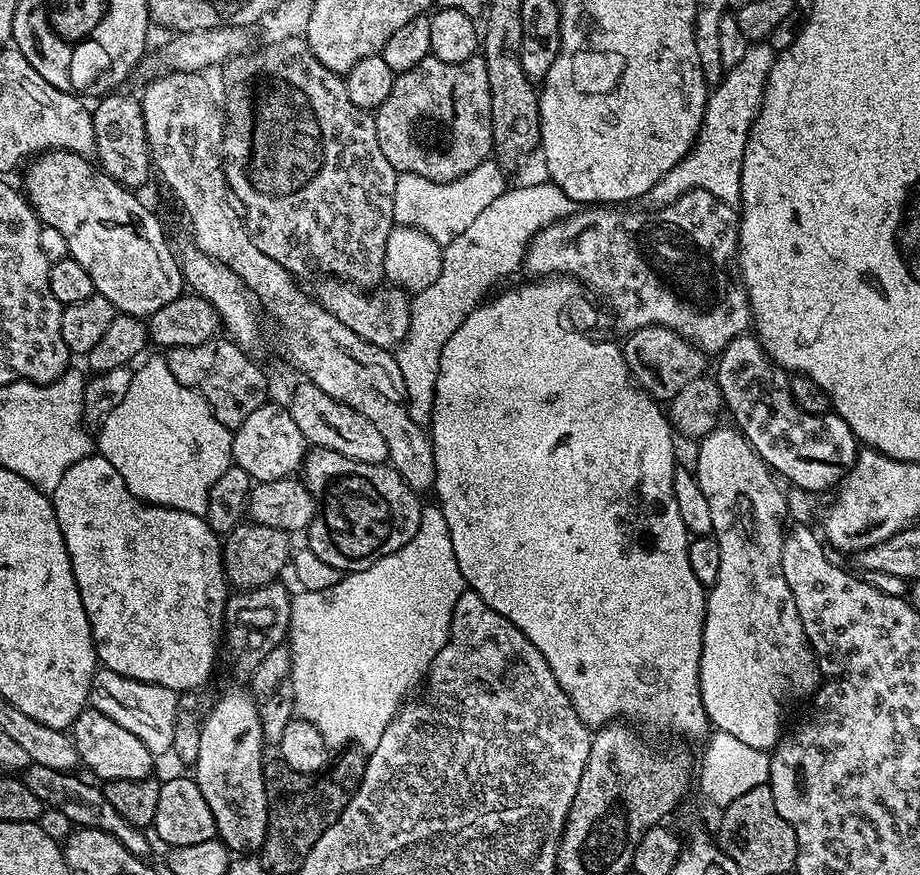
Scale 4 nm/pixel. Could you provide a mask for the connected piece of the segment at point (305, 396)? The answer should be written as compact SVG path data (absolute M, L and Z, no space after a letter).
M307 382L300 383L293 390L292 397L286 401L286 407L309 445L329 448L346 458L354 458L367 465L383 464L388 460L386 438L382 438L378 426L374 426L370 418L362 418L358 410L330 398L326 390L318 390L318 386Z

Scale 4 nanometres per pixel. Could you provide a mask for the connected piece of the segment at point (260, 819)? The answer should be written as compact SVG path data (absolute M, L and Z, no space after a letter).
M247 691L226 693L212 713L203 717L201 754L194 765L194 779L210 806L210 814L214 814L217 837L236 854L259 853L268 833L264 748L262 722Z

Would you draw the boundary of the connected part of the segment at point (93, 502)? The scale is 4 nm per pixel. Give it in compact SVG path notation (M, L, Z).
M89 454L86 458L74 462L74 466L70 466L66 474L62 474L62 482L58 482L56 489L50 493L50 499L52 508L56 511L58 526L62 530L64 545L70 554L78 594L82 598L82 606L90 622L97 661L103 667L114 670L126 678L161 684L177 694L188 692L191 688L202 687L212 676L212 667L216 664L216 651L221 651L222 648L224 608L228 604L230 595L228 578L224 575L222 540L218 533L208 525L207 519L190 514L186 510L166 508L162 504L149 504L146 500L140 500L128 489L126 482L122 482L122 474L118 474L118 470L110 466L108 459L99 454Z

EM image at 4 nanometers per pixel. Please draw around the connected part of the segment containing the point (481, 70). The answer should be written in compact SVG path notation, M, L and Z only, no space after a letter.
M431 54L422 58L418 66L397 75L390 98L375 109L374 115L378 146L382 146L386 162L400 174L409 172L431 180L457 180L474 170L474 166L484 163L494 152L490 74L486 74L486 62L480 54L466 58L466 62L442 62Z

